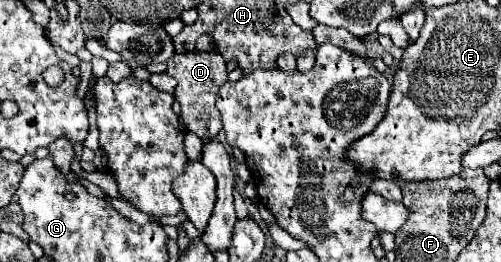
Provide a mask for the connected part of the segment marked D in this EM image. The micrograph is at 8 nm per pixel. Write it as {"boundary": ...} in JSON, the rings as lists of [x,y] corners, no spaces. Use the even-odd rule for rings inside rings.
{"boundary":[[[210,50],[210,52],[184,52],[184,54],[174,54],[168,62],[166,62],[166,72],[176,78],[176,102],[180,104],[182,112],[180,112],[180,122],[186,126],[186,130],[190,130],[192,134],[196,134],[202,142],[210,142],[214,140],[220,130],[222,130],[222,122],[220,122],[220,112],[214,106],[216,94],[220,90],[220,86],[228,80],[228,70],[226,70],[226,62],[220,56],[220,52]]]}

